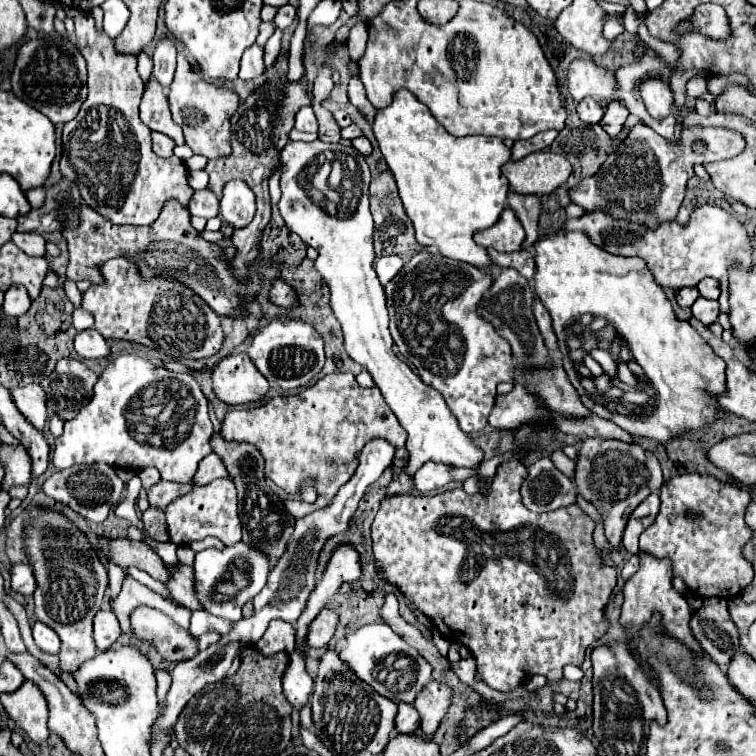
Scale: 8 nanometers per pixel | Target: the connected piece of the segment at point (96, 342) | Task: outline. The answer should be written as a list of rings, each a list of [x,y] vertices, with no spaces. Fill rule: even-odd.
[[[94,328],[78,332],[74,338],[74,348],[82,358],[108,358],[110,356],[108,342]]]

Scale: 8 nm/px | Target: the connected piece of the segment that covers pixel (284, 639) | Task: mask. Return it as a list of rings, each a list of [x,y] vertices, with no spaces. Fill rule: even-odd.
[[[272,620],[264,636],[258,640],[256,648],[264,656],[272,656],[278,652],[294,652],[294,626],[284,620]]]

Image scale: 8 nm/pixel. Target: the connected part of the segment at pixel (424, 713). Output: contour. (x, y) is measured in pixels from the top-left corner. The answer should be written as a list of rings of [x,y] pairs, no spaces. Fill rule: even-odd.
[[[430,680],[414,700],[414,708],[420,714],[420,730],[424,736],[434,736],[440,720],[444,718],[450,706],[450,692],[452,690],[448,686]]]

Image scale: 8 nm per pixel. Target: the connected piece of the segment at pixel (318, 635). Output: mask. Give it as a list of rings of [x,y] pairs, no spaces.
[[[324,608],[314,624],[310,626],[310,636],[308,636],[308,646],[310,648],[322,648],[330,642],[338,626],[338,610],[336,608]]]

